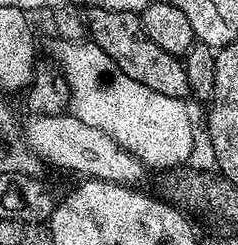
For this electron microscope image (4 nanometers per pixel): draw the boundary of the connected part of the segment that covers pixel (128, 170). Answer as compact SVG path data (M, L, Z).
M42 113L39 117L25 118L24 136L26 144L36 154L39 162L47 161L50 165L55 165L58 169L71 169L74 173L79 173L79 178L93 179L96 181L111 181L117 185L128 185L131 187L139 184L145 173L148 173L147 166L143 165L142 160L136 155L132 155L124 147L117 145L111 137L104 135L96 127L88 127L79 117L62 113Z

